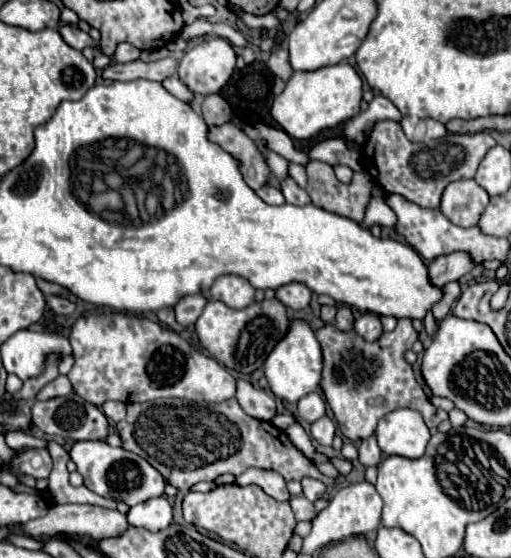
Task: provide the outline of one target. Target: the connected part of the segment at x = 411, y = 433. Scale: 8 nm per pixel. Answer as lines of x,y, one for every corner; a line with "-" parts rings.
396,409
378,421
376,439
382,453
416,459
424,455
430,431
418,411

